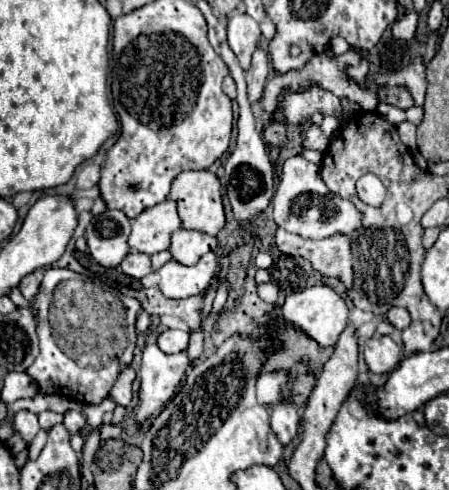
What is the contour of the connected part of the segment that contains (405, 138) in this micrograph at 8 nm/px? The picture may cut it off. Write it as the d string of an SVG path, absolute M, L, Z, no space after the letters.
M399 123L397 125L397 131L399 131L399 137L401 137L401 141L413 151L413 153L417 153L417 143L415 143L415 125L411 125L411 123Z

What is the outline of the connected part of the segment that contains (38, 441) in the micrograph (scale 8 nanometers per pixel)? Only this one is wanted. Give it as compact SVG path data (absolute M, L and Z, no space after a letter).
M41 429L30 446L29 450L30 460L35 460L39 456L40 452L42 451L42 449L46 444L46 441L47 441L47 432Z

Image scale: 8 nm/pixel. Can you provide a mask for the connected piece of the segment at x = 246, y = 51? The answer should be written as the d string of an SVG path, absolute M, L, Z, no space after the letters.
M247 13L231 15L227 23L227 43L239 59L239 65L247 71L251 65L251 55L255 53L257 41L261 37L261 29L255 19Z

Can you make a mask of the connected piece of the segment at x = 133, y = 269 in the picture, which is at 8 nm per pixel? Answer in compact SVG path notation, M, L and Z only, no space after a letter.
M131 251L123 263L121 263L121 269L125 275L129 277L135 277L135 279L143 279L147 273L151 273L151 259L139 251Z

